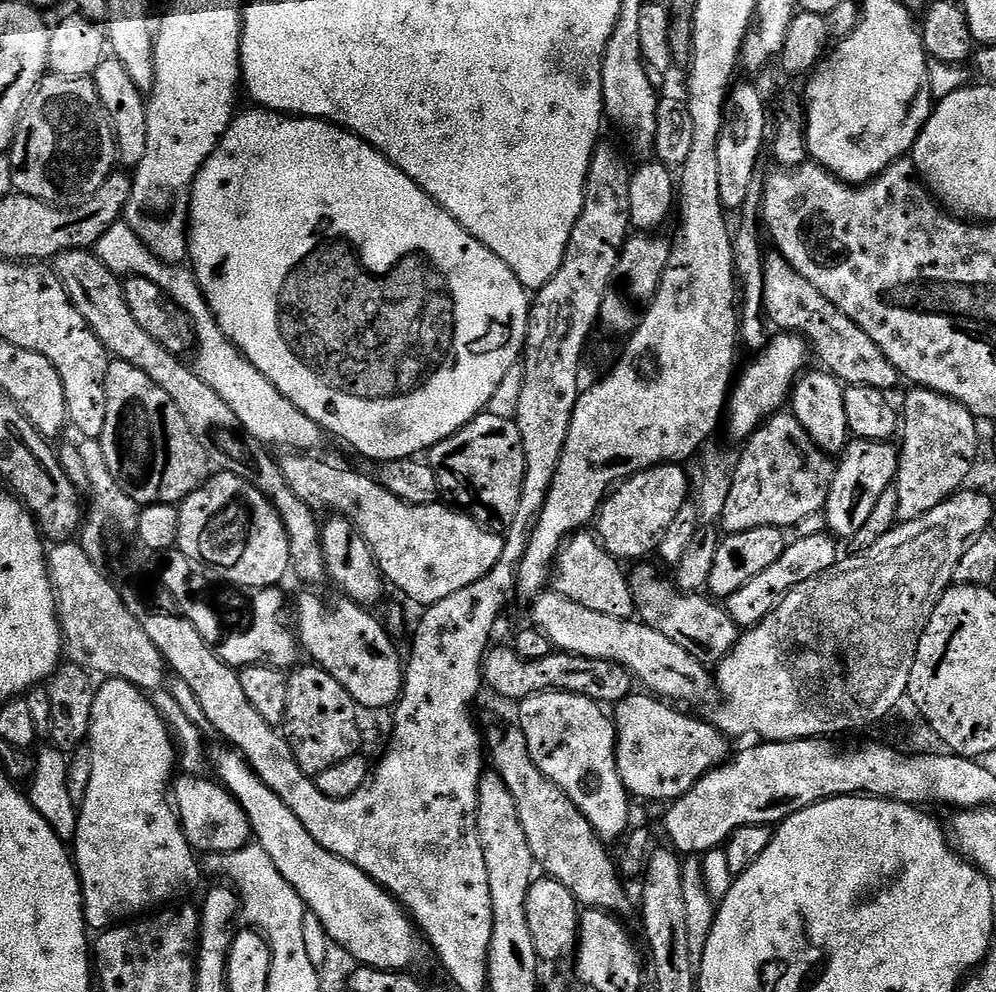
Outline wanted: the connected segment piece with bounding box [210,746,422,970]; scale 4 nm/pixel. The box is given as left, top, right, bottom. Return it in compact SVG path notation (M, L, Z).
M220 746L213 756L211 753L210 762L211 765L213 762L216 766L217 774L215 773L215 775L218 777L219 783L223 784L231 796L240 803L242 810L246 810L253 835L266 850L266 854L270 854L270 858L274 858L274 866L278 866L278 874L282 874L282 878L286 878L286 882L290 882L290 886L294 886L294 890L298 890L308 911L318 914L329 941L333 945L341 944L357 960L355 962L357 965L389 970L407 969L409 967L407 964L415 958L416 951L419 950L420 944L422 945L422 940L418 935L417 925L404 905L387 888L371 880L362 870L358 870L358 866L354 866L350 862L330 854L330 850L318 846L318 842L314 842L314 838L310 838L306 826L302 826L302 822L298 822L294 810L290 810L290 806L286 806L286 802L282 802L282 798L278 798L278 794L274 794L274 790L270 790L262 782L262 778L258 778L258 774L254 774L254 770L244 761L244 757L239 752L228 746Z

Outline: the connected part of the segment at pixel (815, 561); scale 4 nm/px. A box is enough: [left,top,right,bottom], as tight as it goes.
[727,530,842,629]

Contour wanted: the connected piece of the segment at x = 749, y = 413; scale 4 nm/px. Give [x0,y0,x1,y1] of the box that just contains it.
[726,334,810,441]

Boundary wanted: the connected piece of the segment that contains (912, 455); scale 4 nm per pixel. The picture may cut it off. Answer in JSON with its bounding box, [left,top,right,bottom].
[894,388,980,521]

